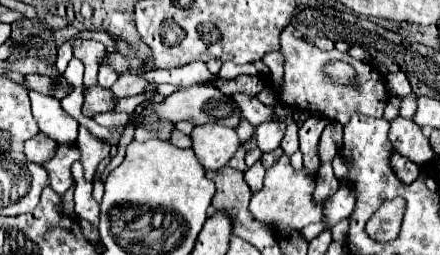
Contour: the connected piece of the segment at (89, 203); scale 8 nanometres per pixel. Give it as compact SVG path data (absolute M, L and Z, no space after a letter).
M80 160L73 163L71 171L74 179L77 179L77 183L75 183L75 211L79 211L81 219L87 219L97 227L99 207L97 207L97 201L93 199L93 195L91 195L91 183L84 179Z

